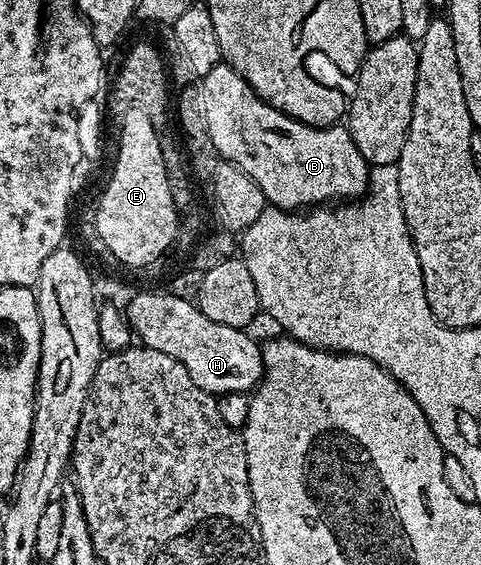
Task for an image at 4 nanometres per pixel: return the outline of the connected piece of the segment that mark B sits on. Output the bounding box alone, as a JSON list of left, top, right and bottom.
[200,64,370,212]

